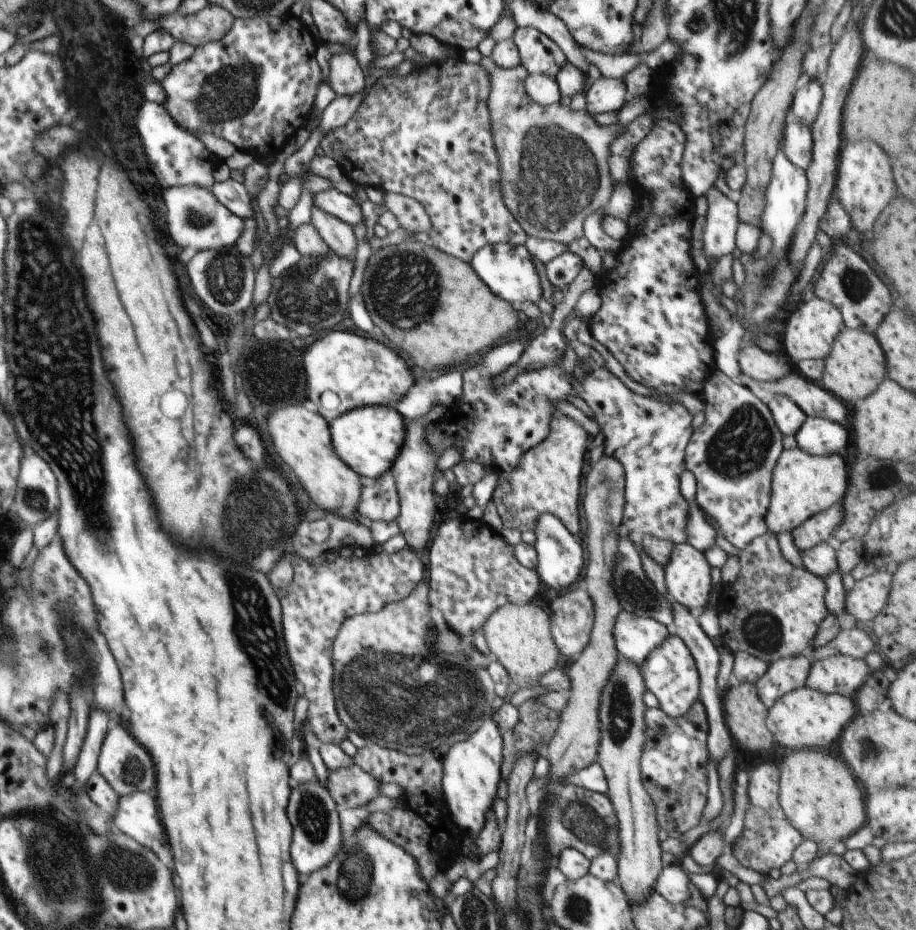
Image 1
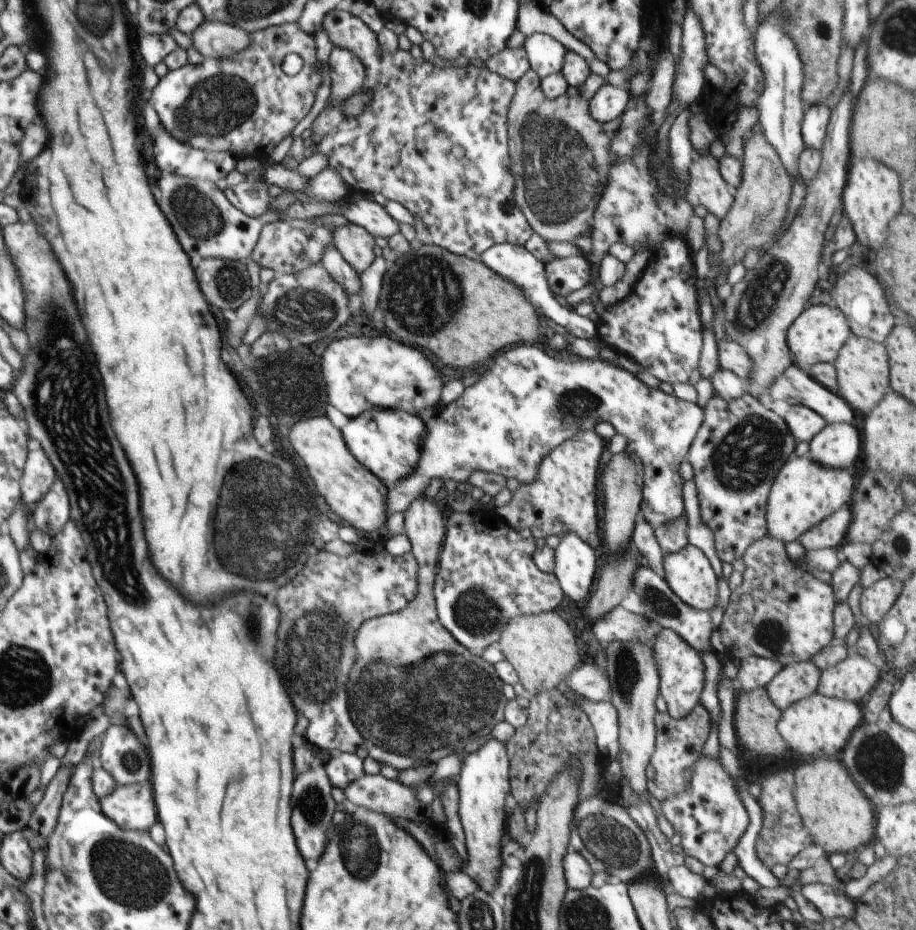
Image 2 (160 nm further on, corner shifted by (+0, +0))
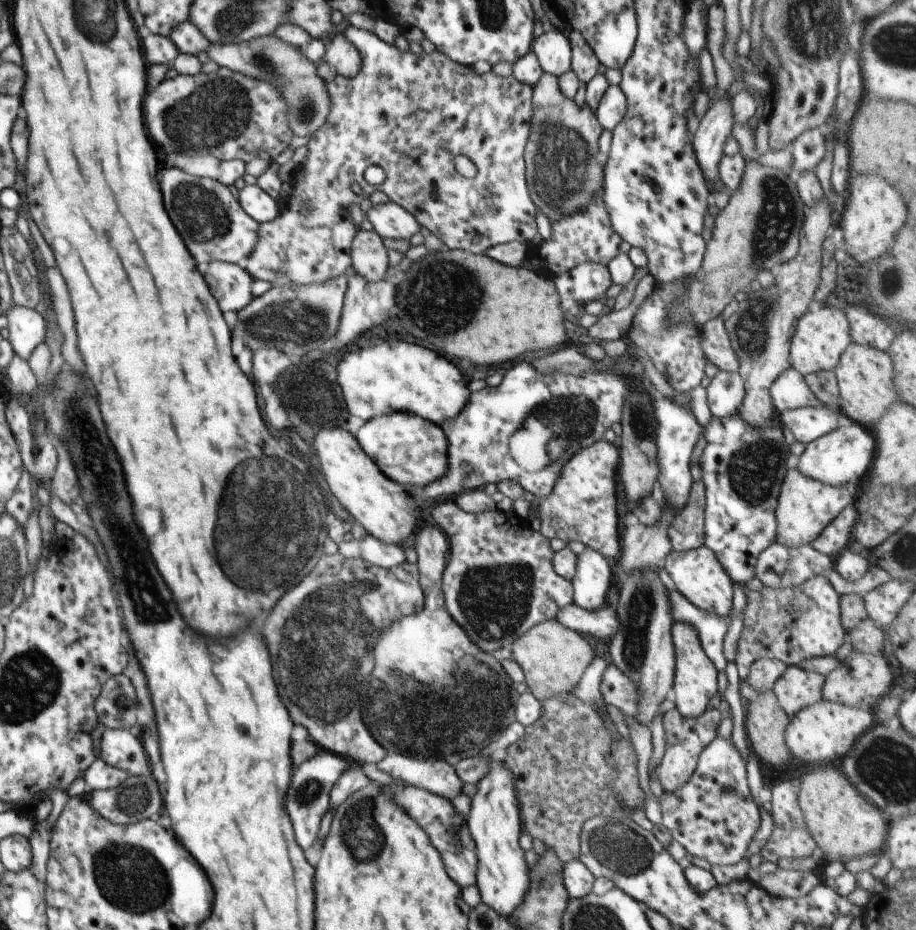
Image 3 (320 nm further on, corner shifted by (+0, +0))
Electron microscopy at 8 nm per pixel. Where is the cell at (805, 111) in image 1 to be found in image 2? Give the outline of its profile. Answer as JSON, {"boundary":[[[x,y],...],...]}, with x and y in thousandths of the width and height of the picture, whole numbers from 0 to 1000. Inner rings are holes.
{"boundary":[[[895,110],[891,114],[883,114],[878,119],[878,129],[874,134],[874,146],[878,158],[897,161],[897,153],[902,148],[902,138],[906,126],[906,117],[902,110]]]}

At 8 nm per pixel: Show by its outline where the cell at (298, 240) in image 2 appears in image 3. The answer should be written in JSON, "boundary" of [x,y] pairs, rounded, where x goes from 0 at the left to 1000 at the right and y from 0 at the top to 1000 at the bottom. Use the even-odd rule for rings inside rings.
{"boundary":[[[382,26],[374,35],[378,39],[378,43],[384,45],[389,49],[389,54],[393,56],[395,65],[393,78],[382,85],[368,82],[361,88],[356,89],[358,103],[360,103],[360,110],[362,110],[360,112],[360,123],[356,127],[356,133],[349,135],[343,142],[335,156],[336,168],[334,168],[334,174],[325,178],[319,187],[318,196],[321,206],[319,206],[318,214],[313,218],[313,224],[300,237],[284,240],[282,260],[279,260],[279,265],[277,265],[273,275],[262,283],[265,290],[269,290],[277,299],[277,302],[290,301],[298,308],[310,308],[314,303],[323,303],[328,308],[335,308],[336,305],[354,304],[360,299],[377,296],[378,290],[384,286],[382,262],[384,262],[384,256],[389,254],[391,248],[391,245],[385,241],[380,224],[382,224],[383,218],[390,219],[394,212],[403,213],[410,205],[420,208],[424,210],[425,216],[434,219],[443,228],[448,228],[448,231],[452,232],[459,243],[466,245],[474,254],[478,254],[478,257],[483,258],[483,261],[489,268],[500,268],[524,274],[548,261],[568,260],[580,262],[585,260],[588,255],[585,240],[586,226],[581,213],[579,213],[578,200],[574,196],[574,178],[572,176],[572,157],[576,153],[579,131],[581,131],[581,94],[566,88],[559,81],[555,82],[555,84],[549,84],[537,76],[531,77],[531,80],[520,80],[512,71],[500,69],[500,67],[491,65],[489,60],[477,54],[472,58],[461,57],[459,60],[454,60],[449,55],[437,56],[432,49],[421,47],[421,45],[415,43],[409,35],[406,37],[402,32],[388,30]],[[513,153],[520,153],[520,155],[524,153],[524,159],[513,161]],[[500,167],[509,167],[520,177],[521,187],[517,191],[507,191],[498,183],[496,168]],[[407,177],[416,180],[421,186],[421,194],[412,200],[405,200],[397,192],[397,184],[402,178]],[[386,196],[393,199],[395,211],[383,204]]]}

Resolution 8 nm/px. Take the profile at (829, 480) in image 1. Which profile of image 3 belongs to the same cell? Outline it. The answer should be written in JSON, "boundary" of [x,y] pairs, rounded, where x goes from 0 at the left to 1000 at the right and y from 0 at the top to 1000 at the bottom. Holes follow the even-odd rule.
{"boundary":[[[870,503],[860,504],[847,542],[847,584],[861,589],[884,586],[924,544],[932,541],[931,530],[929,524],[905,523],[882,514]]]}

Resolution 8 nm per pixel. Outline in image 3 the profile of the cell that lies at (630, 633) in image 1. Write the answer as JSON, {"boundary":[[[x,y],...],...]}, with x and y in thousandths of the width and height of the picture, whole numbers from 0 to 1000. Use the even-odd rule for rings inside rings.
{"boundary":[[[628,648],[611,654],[609,656],[606,666],[627,677],[627,680],[633,680],[633,682],[644,682],[644,684],[651,684],[655,688],[659,686],[666,686],[668,682],[675,682],[677,680],[677,667],[675,667],[675,660],[672,656],[668,656],[666,651],[653,654],[653,656],[635,656],[631,654]]]}

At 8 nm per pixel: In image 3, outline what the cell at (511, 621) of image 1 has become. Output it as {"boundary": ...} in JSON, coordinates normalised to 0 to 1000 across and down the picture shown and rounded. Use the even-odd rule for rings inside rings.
{"boundary":[[[608,666],[590,669],[572,680],[560,691],[557,700],[560,710],[570,718],[578,745],[592,755],[603,748],[621,746],[631,738],[638,722],[650,704],[646,695],[631,680],[614,673]]]}

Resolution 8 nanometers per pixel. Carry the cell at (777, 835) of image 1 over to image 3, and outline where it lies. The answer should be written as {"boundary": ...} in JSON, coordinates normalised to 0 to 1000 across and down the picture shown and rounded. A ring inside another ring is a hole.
{"boundary":[[[871,837],[867,839],[856,839],[848,841],[842,848],[843,856],[841,863],[842,877],[845,884],[844,895],[838,905],[830,914],[832,925],[849,928],[854,923],[882,923],[891,914],[892,908],[880,890],[878,877],[871,865],[871,852],[873,852],[873,841]]]}

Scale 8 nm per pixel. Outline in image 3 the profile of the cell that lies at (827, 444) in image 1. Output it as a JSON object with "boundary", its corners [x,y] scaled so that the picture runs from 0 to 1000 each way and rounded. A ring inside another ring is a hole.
{"boundary":[[[931,454],[918,455],[916,460],[904,465],[901,469],[880,477],[880,484],[873,490],[870,505],[882,514],[893,516],[905,523],[931,524],[950,503],[955,490],[956,477],[954,471]]]}

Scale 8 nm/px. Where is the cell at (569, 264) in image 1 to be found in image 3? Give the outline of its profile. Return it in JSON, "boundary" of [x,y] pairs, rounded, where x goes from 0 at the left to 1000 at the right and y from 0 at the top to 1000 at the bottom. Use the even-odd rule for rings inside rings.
{"boundary":[[[635,282],[620,292],[611,292],[604,303],[614,323],[627,323],[635,329],[647,324],[662,324],[659,316],[668,308],[662,285],[648,282]]]}

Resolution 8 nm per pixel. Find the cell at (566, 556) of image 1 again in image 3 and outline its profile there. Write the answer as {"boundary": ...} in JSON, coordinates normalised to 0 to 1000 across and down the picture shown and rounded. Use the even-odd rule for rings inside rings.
{"boundary":[[[641,588],[635,595],[629,596],[629,613],[627,613],[627,622],[622,626],[624,626],[624,634],[627,634],[626,648],[631,653],[644,657],[658,654],[659,647],[662,647],[662,637],[672,626],[669,605],[645,588]]]}

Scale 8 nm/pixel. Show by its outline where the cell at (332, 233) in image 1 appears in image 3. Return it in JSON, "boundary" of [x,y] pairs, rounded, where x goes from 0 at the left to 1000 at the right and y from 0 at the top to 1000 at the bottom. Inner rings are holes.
{"boundary":[[[391,247],[382,262],[384,287],[402,303],[416,303],[422,296],[424,273],[418,257],[408,248]]]}

